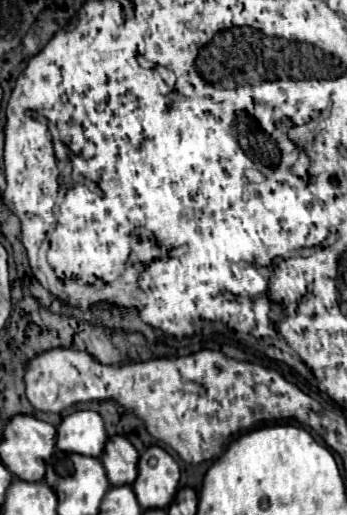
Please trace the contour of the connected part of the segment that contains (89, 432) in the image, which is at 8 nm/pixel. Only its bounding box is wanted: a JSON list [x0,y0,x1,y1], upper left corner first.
[57,410,107,458]

